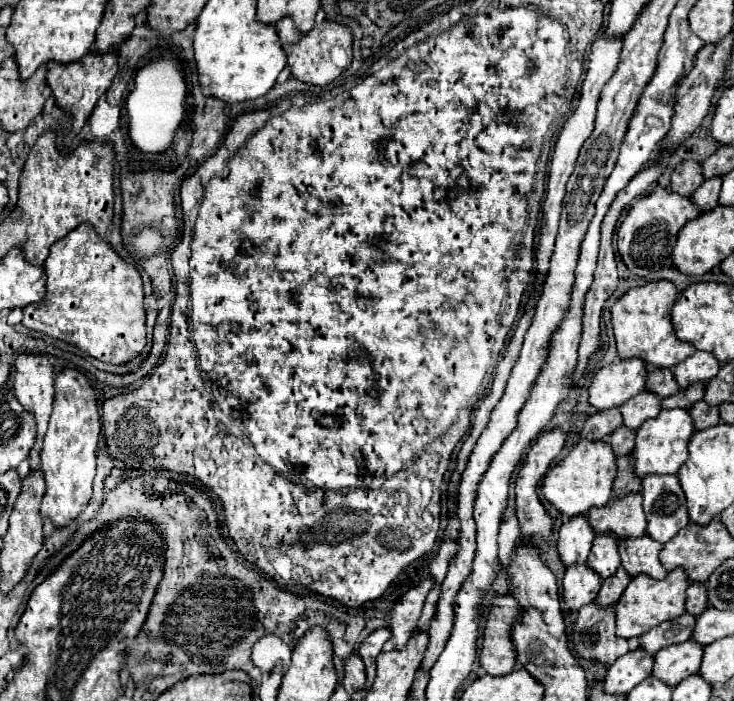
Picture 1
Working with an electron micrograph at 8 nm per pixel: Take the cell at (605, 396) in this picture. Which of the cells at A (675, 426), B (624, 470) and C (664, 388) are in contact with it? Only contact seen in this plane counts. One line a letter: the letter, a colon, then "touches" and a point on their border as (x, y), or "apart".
A: apart
B: apart
C: touches (646, 378)

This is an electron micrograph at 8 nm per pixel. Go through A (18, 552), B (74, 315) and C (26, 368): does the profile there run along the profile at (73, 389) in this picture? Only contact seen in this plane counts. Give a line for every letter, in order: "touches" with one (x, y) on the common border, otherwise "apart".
A: touches (43, 494)
B: apart
C: touches (48, 422)

